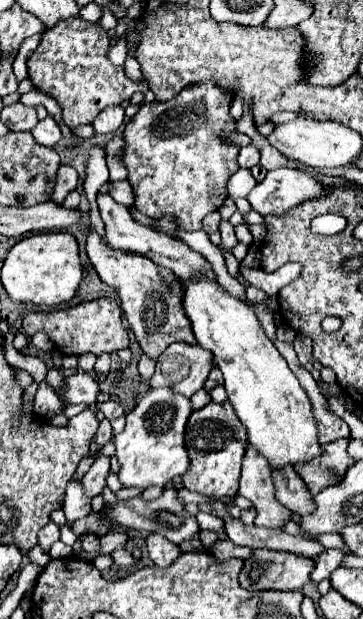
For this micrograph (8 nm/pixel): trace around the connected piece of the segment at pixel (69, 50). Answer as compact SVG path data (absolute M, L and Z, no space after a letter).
M71 18L71 20L59 20L59 24L55 24L55 28L47 28L41 34L41 42L39 42L37 50L27 58L31 84L37 90L41 90L57 100L57 104L63 110L63 122L71 130L81 124L91 124L95 120L95 116L101 110L105 110L107 106L117 106L123 100L129 100L135 92L147 92L147 90L141 90L143 84L135 84L129 78L125 78L123 68L113 66L107 58L107 52L109 52L109 36L99 24L91 24L81 18Z

